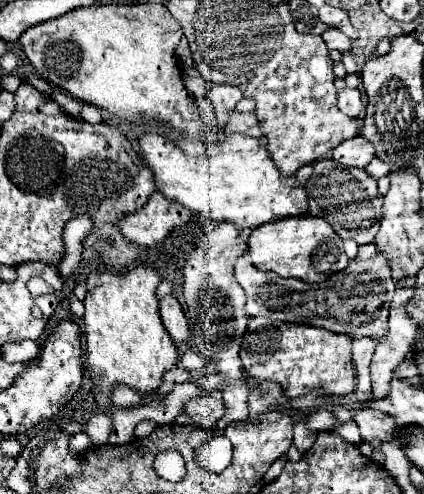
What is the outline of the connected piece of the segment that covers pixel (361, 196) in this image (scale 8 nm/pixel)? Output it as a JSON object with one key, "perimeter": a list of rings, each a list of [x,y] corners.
{"perimeter":[[[322,159],[314,163],[314,173],[306,183],[306,193],[310,213],[316,217],[324,217],[328,223],[332,223],[334,231],[342,239],[354,239],[356,243],[374,241],[382,219],[382,195],[378,193],[376,179],[372,179],[366,171],[340,167],[340,163],[332,159]]]}

